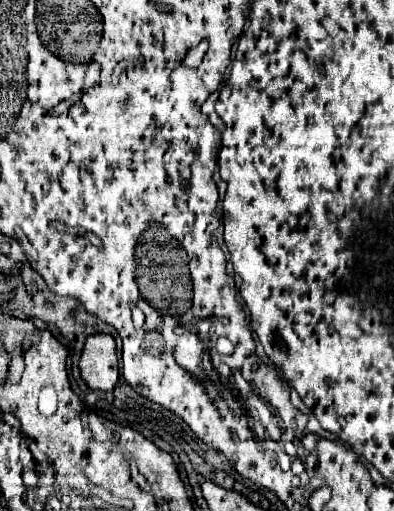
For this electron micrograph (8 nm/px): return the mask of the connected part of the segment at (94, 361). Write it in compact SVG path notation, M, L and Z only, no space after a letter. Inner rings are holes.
M92 334L86 338L80 356L80 374L92 390L114 390L118 382L116 342L110 334Z

